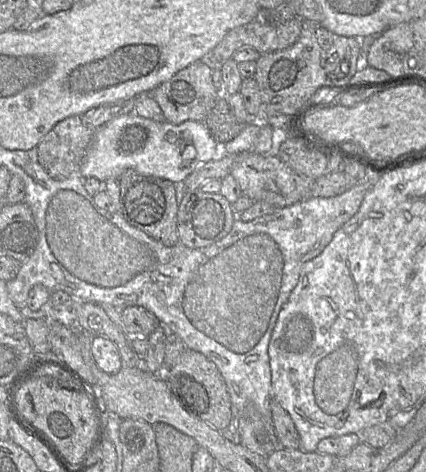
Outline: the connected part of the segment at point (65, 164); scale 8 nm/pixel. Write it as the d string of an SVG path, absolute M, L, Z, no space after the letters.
M80 116L61 120L36 146L38 162L51 178L67 179L78 171L93 133L82 124Z

